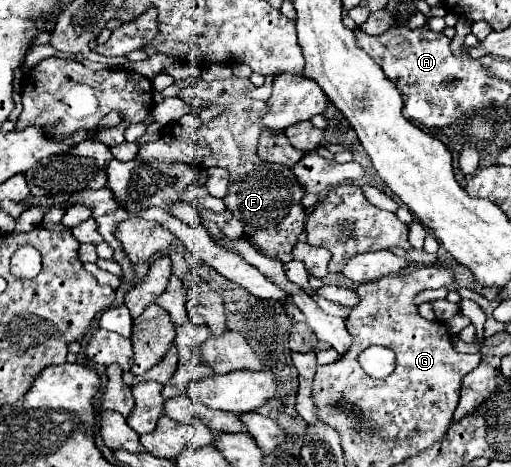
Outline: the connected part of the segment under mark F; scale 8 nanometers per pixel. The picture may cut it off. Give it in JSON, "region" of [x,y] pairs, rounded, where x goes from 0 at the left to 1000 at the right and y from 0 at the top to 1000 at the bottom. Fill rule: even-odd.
{"region":[[[452,165],[440,173],[386,173],[378,186],[350,199],[350,208],[413,216],[413,229],[436,225],[444,238],[425,255],[397,263],[386,281],[339,266],[331,285],[315,291],[309,302],[276,310],[268,340],[274,349],[294,349],[297,340],[307,340],[323,349],[382,349],[401,362],[444,362],[456,388],[436,430],[440,443],[476,478],[476,507],[519,550],[562,563],[569,559],[569,533],[577,529],[581,507],[597,486],[597,448],[589,439],[597,409],[585,400],[585,388],[566,358],[523,362],[515,340],[503,332],[503,302],[511,289],[503,263],[523,221],[487,212],[479,199],[491,191],[499,191],[495,178],[472,165]]]}

